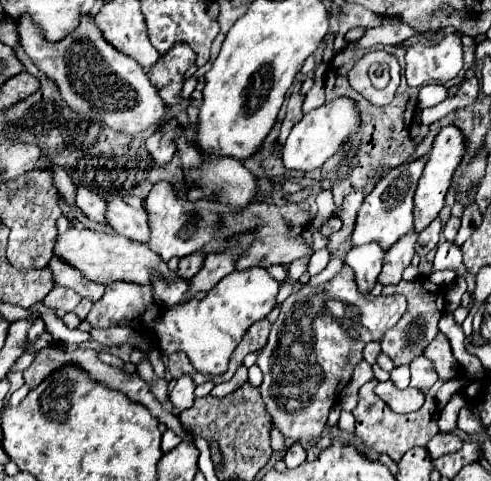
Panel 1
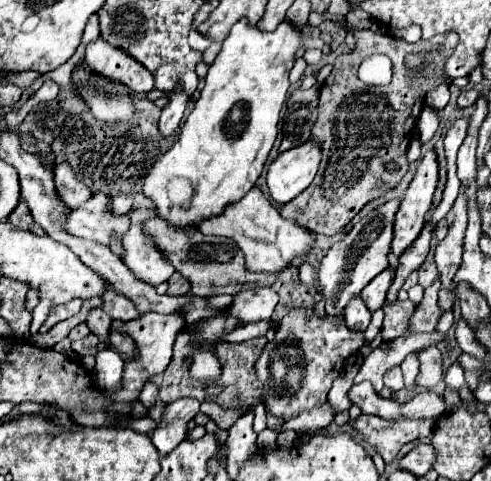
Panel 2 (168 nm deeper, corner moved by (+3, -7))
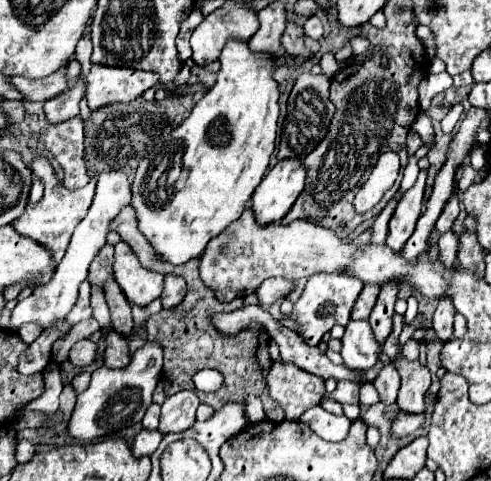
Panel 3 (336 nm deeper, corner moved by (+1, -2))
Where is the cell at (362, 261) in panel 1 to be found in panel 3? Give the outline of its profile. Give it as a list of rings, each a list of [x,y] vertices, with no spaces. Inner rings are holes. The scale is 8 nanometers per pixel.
[[[350,320],[342,338],[342,358],[352,370],[370,370],[380,356],[380,342],[376,342],[366,320]]]

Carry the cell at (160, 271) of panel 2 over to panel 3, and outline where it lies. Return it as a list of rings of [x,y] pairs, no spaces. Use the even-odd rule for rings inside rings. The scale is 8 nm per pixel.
[[[116,244],[114,278],[132,306],[148,306],[162,294],[164,276],[140,266],[128,244]]]

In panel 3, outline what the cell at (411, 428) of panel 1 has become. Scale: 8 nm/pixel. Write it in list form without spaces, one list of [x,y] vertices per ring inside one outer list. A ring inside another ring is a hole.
[[[398,412],[398,418],[392,424],[392,436],[400,438],[400,436],[406,436],[406,434],[412,434],[422,424],[424,424],[424,414],[404,414],[404,412]]]

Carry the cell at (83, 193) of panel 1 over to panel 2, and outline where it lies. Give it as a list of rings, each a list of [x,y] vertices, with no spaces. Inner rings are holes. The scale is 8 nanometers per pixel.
[[[60,163],[56,167],[56,189],[58,189],[58,195],[62,197],[62,201],[74,209],[74,207],[80,207],[82,203],[86,203],[90,197],[92,197],[92,191],[80,183],[74,175],[74,171],[70,169],[68,163]]]

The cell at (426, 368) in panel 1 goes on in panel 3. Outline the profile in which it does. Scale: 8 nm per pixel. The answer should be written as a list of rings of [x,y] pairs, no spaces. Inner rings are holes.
[[[410,338],[410,340],[402,346],[402,356],[408,358],[408,360],[418,360],[418,354],[420,354],[418,346],[420,346],[420,342],[418,342],[416,338]]]

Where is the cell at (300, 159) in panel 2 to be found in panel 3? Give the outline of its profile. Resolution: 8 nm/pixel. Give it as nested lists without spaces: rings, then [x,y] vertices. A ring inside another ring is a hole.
[[[228,42],[228,46],[222,50],[220,64],[222,68],[218,72],[216,86],[208,90],[206,96],[194,106],[190,116],[172,130],[170,142],[162,144],[144,160],[140,160],[134,174],[130,206],[136,212],[140,232],[146,236],[154,252],[170,264],[184,264],[192,258],[200,258],[206,250],[206,244],[228,224],[240,218],[248,200],[256,222],[260,226],[268,226],[282,220],[296,202],[298,194],[304,190],[306,170],[302,168],[302,162],[280,160],[264,176],[270,154],[274,152],[278,120],[278,84],[272,80],[272,72],[276,68],[272,58],[264,54],[252,54],[246,42]]]

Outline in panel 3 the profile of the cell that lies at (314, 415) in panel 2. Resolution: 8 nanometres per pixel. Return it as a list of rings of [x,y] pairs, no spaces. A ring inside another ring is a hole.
[[[340,380],[336,390],[328,394],[328,398],[340,402],[340,404],[358,404],[358,390],[360,386],[352,380]]]

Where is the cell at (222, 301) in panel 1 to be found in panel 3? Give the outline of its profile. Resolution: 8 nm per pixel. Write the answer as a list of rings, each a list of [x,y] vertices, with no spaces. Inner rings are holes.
[[[268,278],[268,280],[260,286],[260,290],[256,292],[256,296],[260,298],[260,304],[262,304],[262,306],[270,306],[270,304],[274,304],[276,300],[286,298],[294,288],[296,288],[296,284],[290,282],[290,280],[286,280],[286,278]]]

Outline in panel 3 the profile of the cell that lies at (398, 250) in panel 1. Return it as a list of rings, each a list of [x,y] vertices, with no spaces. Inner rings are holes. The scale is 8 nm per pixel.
[[[364,286],[358,300],[356,300],[356,306],[352,308],[352,314],[350,318],[352,320],[368,320],[374,304],[376,304],[376,298],[378,298],[378,292],[380,288],[378,286]]]

